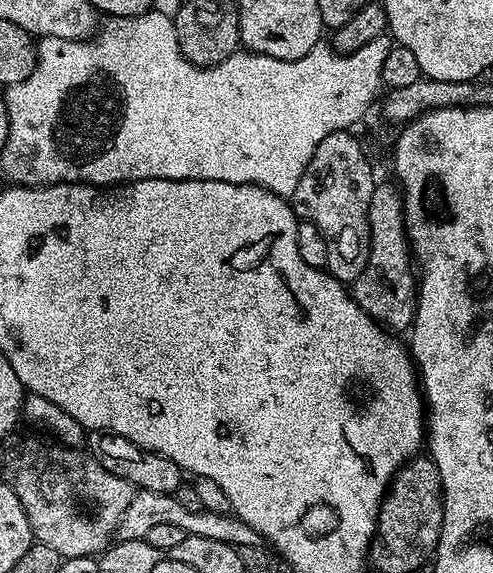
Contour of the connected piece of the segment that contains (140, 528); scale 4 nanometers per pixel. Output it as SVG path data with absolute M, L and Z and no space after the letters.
M141 490L135 491L128 510L124 510L124 518L118 523L116 536L118 540L145 540L148 530L152 530L152 526L157 526L163 522L168 522L172 526L180 526L180 530L184 530L191 536L212 538L215 542L228 542L236 549L252 546L259 543L260 540L258 532L252 530L252 526L248 526L240 517L230 512L224 514L205 510L193 512L180 506L180 502L176 502L173 494L156 494Z

